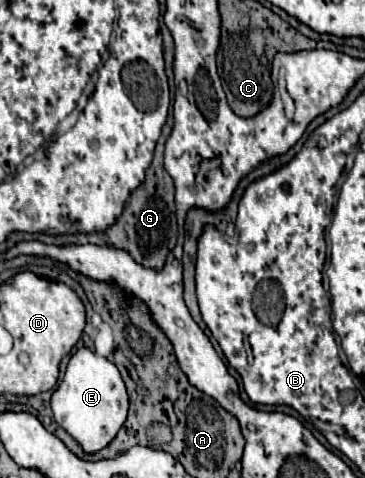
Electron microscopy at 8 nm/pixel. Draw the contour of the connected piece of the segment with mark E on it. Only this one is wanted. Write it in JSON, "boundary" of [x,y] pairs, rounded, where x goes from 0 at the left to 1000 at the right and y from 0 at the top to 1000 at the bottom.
{"boundary":[[[211,728],[189,749],[173,795],[140,824],[151,883],[178,895],[233,946],[266,946],[288,937],[332,900],[348,874],[348,854],[353,833],[321,766],[282,745],[266,745],[244,728]]]}

